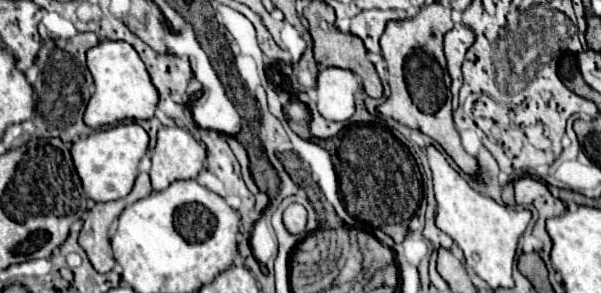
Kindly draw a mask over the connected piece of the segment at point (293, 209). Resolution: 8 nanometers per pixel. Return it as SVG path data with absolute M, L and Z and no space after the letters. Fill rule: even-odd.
M292 203L284 211L284 225L290 233L298 235L306 227L306 209L300 203Z

